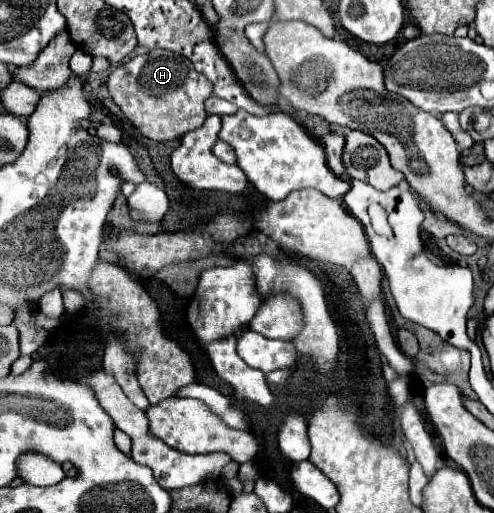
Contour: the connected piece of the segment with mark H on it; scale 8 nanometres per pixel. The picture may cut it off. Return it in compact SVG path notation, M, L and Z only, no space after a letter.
M163 49L137 55L113 69L107 79L107 89L127 119L153 141L173 141L201 127L207 117L203 103L213 93L211 81L199 75L187 57Z

